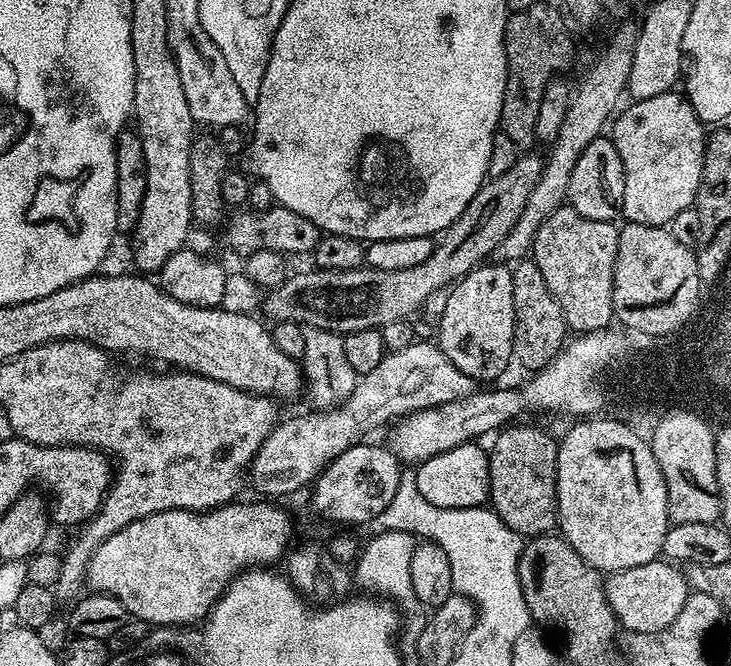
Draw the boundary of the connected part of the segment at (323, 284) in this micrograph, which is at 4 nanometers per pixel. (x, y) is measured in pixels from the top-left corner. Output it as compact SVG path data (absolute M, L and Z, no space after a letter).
M534 150L521 153L505 173L487 179L466 210L435 243L430 258L406 270L378 270L361 266L350 270L326 270L313 267L312 272L289 275L263 297L271 319L292 320L308 328L325 328L327 332L347 334L354 330L383 328L386 322L409 319L427 305L438 289L448 288L489 259L500 242L512 230L536 186L544 160Z

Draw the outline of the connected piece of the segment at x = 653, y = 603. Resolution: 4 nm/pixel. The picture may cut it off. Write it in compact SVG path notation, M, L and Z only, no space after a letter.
M663 558L654 559L642 566L634 566L621 572L607 573L603 583L605 596L617 618L619 627L621 629L629 628L628 632L632 634L647 632L663 633L671 626L671 623L674 622L678 614L681 613L682 606L685 605L690 593L683 571L675 563Z

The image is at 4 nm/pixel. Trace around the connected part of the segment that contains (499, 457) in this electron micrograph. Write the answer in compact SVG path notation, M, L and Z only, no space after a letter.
M508 426L495 437L488 452L488 494L494 511L521 538L543 536L557 527L556 515L556 450L557 441L551 440L540 428Z

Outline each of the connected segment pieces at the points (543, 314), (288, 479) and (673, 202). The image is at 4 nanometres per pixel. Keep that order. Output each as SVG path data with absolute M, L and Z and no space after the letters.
M530 258L517 260L511 265L512 281L514 282L514 342L512 343L512 358L518 365L529 368L529 373L535 374L545 368L557 354L564 349L566 337L570 329L562 318L562 310L550 294L542 270Z
M414 342L406 346L406 350L385 351L382 362L370 370L370 374L359 377L350 394L350 398L341 400L339 404L329 407L329 412L308 412L305 416L292 416L289 420L281 419L273 428L266 442L256 452L250 465L250 484L260 492L265 492L265 497L280 498L287 492L296 492L299 488L307 489L315 481L316 477L332 463L336 457L343 454L353 444L361 439L363 432L384 424L387 420L395 421L403 418L411 412L421 412L423 408L440 408L446 402L454 402L466 398L470 393L477 391L477 381L472 377L462 374L450 358L441 350L439 343L420 344Z
M676 90L629 105L615 117L610 132L624 167L622 216L633 224L666 226L674 214L695 205L704 165L706 125Z

